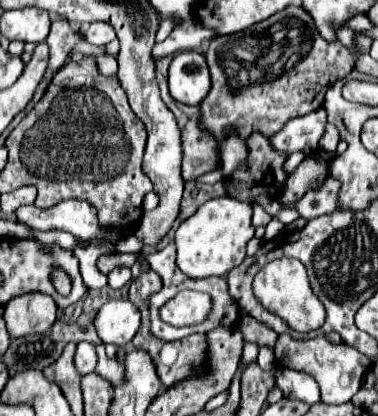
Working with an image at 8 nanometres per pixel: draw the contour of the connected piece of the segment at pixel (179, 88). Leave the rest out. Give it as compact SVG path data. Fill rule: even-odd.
M198 51L178 53L168 71L170 95L184 105L200 105L210 91L210 71L206 57Z

